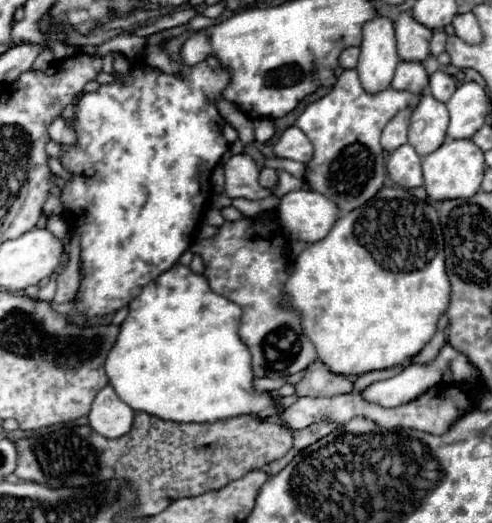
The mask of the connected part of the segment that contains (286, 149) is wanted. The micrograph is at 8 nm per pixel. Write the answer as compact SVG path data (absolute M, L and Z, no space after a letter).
M289 127L275 143L275 155L283 159L293 159L299 163L309 163L313 157L313 145L299 127Z

